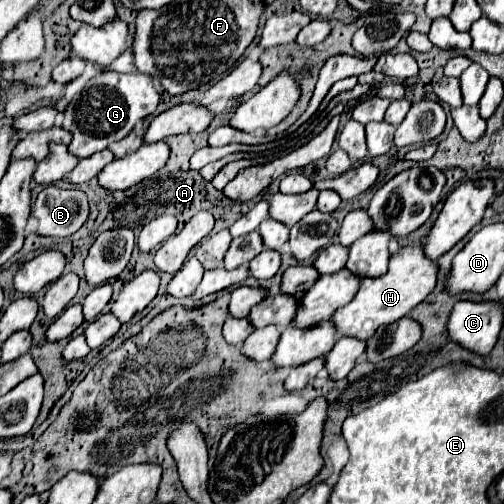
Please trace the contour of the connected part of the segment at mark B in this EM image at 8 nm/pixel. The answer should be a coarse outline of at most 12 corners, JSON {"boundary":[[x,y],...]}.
{"boundary":[[45,187],[33,205],[37,235],[71,237],[87,195]]}

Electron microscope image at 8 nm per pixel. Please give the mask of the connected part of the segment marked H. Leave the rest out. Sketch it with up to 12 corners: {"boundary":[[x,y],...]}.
{"boundary":[[401,247],[333,313],[337,333],[367,341],[437,283],[423,247]]}

